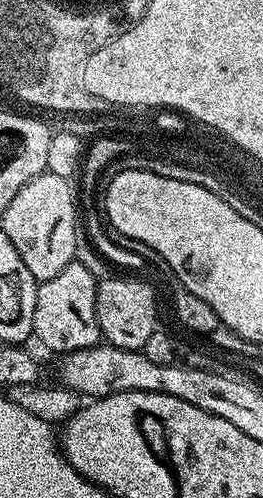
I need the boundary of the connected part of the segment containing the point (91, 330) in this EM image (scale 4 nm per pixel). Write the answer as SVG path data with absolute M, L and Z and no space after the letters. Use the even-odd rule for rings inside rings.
M74 261L62 269L62 273L43 280L36 288L34 301L34 325L32 334L48 351L67 353L97 346L102 336L98 317L96 316L96 285L95 275L86 264Z

